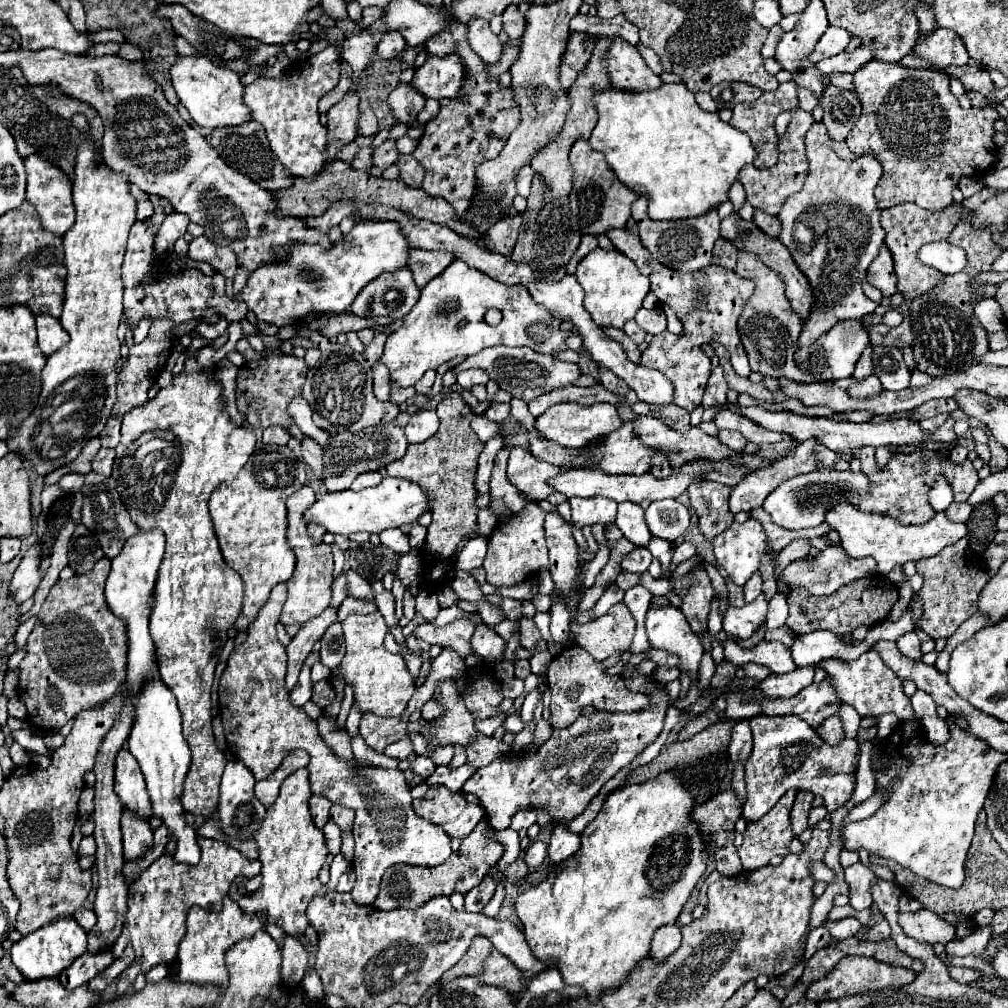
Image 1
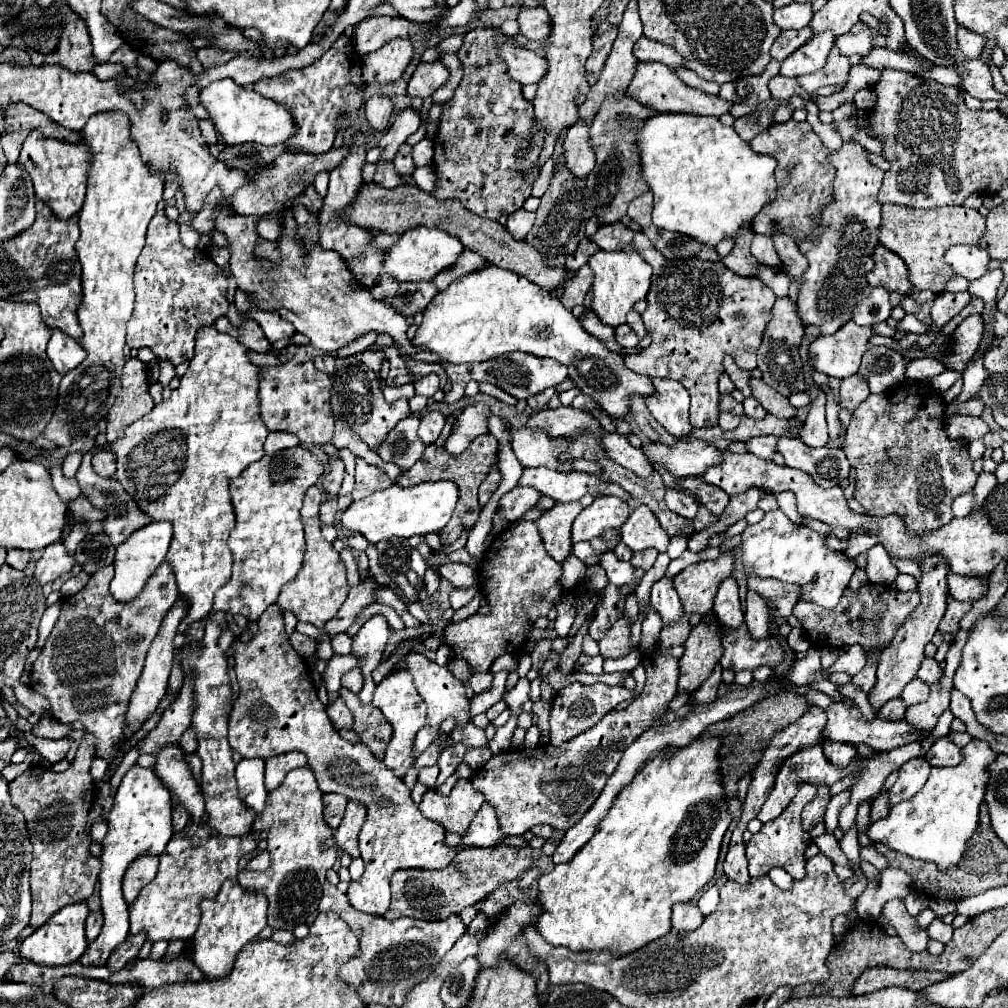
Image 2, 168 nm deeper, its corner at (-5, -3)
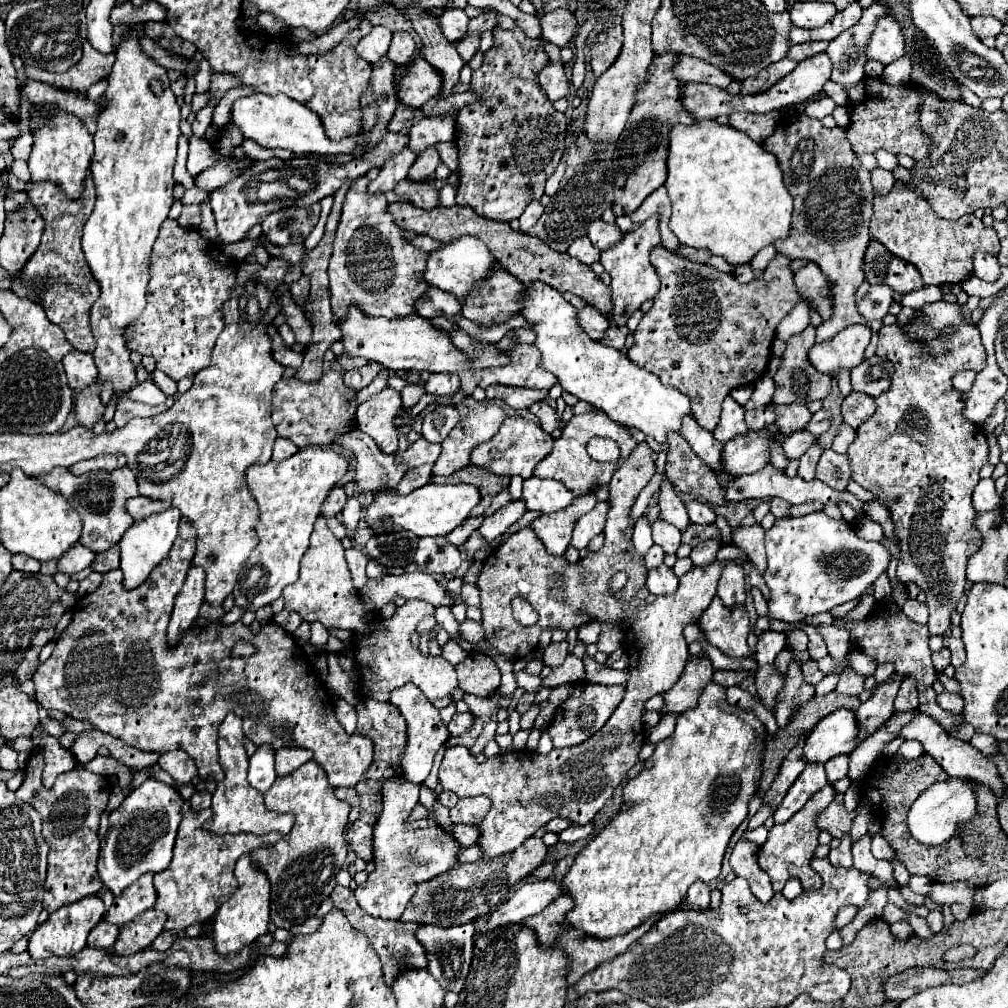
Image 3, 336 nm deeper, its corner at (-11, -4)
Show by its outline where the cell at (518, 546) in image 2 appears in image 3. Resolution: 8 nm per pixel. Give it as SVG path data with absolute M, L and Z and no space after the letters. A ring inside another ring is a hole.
M641 442L627 460L617 460L619 470L613 474L609 484L609 512L605 522L605 544L581 558L575 566L565 562L565 558L551 556L543 542L531 528L515 532L505 544L491 552L483 562L477 588L481 596L483 628L487 640L501 650L507 658L527 656L537 648L539 634L543 630L571 630L587 622L601 622L621 628L625 634L625 648L629 654L629 678L625 684L625 698L607 720L607 724L595 732L587 742L573 748L553 748L549 754L537 754L531 750L509 752L495 758L487 758L479 764L471 752L463 746L449 748L443 756L439 768L439 782L443 790L455 792L459 798L483 794L491 800L491 808L485 818L477 824L481 830L481 840L477 846L483 850L483 858L495 858L505 852L519 848L537 828L545 826L549 820L561 816L571 822L587 824L611 798L613 790L625 780L631 766L637 764L637 754L645 742L645 728L641 722L645 702L669 690L681 676L689 650L683 638L683 628L697 622L701 612L709 606L715 596L717 582L721 576L721 562L713 562L705 568L693 568L679 578L679 588L675 594L661 596L653 604L641 602L637 614L627 610L627 602L641 592L641 582L645 580L643 556L635 554L633 548L633 526L631 506L635 504L639 492L649 484L655 474L655 462L651 458L653 450ZM615 572L627 572L629 580L621 600L615 600L607 584ZM511 600L527 600L539 614L537 624L521 626L511 614Z

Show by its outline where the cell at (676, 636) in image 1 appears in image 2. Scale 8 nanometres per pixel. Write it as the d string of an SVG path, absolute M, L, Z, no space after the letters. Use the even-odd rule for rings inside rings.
M659 579L651 587L651 607L659 613L663 625L671 625L683 617L683 607L679 601L679 595L673 587L673 581Z

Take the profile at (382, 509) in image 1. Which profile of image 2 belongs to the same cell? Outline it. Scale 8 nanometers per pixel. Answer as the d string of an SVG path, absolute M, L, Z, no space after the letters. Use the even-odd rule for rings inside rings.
M453 481L419 483L413 487L391 485L383 491L375 491L369 497L351 503L343 515L341 525L353 533L361 533L369 543L379 543L391 537L413 537L425 533L439 533L451 519L457 503L457 485Z

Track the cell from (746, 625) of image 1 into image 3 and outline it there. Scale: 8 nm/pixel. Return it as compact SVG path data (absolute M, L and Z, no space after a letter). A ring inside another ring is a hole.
M725 562L723 574L719 578L717 596L723 600L727 608L735 608L745 604L746 581L743 566L737 562Z

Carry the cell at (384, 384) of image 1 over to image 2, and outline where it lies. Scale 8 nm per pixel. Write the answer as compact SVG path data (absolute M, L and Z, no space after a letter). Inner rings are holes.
M363 351L363 353L357 353L357 357L359 357L367 367L371 367L371 369L375 371L375 375L379 375L381 365L383 365L383 361L385 361L383 351Z

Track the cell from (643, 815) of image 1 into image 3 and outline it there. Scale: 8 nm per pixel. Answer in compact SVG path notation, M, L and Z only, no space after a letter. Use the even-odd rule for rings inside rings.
M709 682L703 688L699 704L677 718L675 732L655 746L643 770L623 786L623 798L635 804L619 810L619 814L577 854L571 870L563 878L565 892L575 900L575 908L567 914L571 926L599 940L625 934L653 914L677 910L697 878L713 882L721 874L725 848L737 826L747 818L749 802L757 792L761 750L765 744L765 724L753 710L731 706L725 690L727 688L717 682Z

